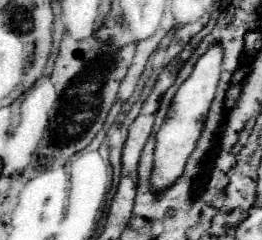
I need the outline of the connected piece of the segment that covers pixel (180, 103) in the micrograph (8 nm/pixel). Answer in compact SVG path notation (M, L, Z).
M216 41L208 47L208 51L196 61L192 75L178 87L172 105L166 113L162 127L156 133L156 151L154 151L154 173L152 173L152 189L160 191L172 185L176 177L184 171L184 165L196 147L196 141L202 133L210 103L214 99L218 79L220 79L220 65L222 65L222 45Z

